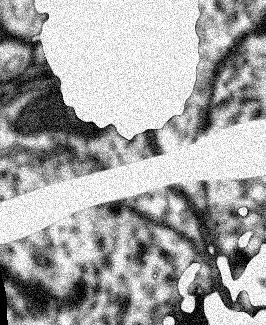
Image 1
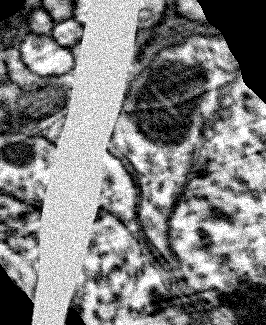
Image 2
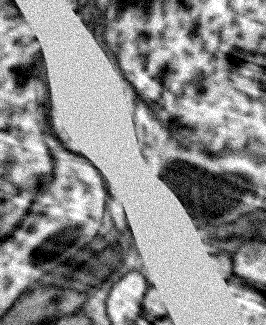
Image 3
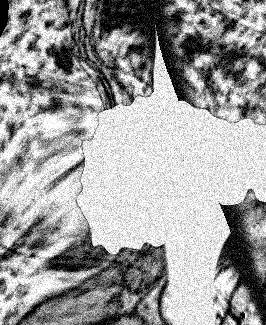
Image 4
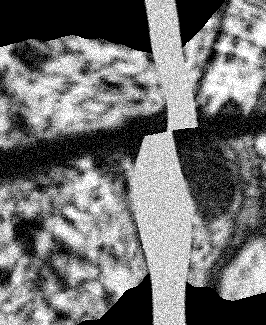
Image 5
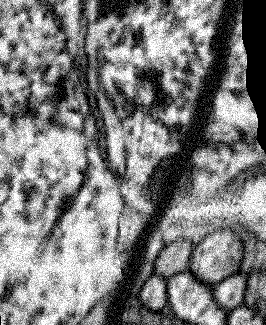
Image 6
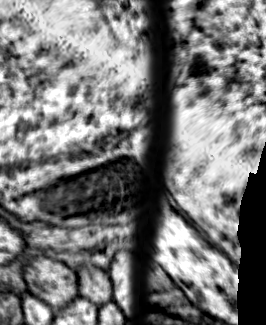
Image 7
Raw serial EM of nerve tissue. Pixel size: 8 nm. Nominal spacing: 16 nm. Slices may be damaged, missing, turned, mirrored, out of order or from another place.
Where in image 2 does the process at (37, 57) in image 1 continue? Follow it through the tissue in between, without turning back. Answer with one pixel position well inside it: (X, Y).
(69, 32)

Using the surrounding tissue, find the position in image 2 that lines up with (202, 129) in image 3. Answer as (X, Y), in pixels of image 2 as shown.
(213, 154)

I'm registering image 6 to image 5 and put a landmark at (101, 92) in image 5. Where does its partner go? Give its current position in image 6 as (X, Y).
(35, 184)

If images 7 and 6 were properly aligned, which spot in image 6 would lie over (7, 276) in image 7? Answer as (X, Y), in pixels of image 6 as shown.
(258, 255)

